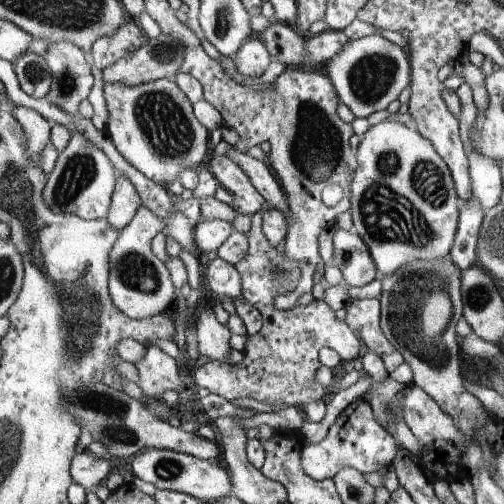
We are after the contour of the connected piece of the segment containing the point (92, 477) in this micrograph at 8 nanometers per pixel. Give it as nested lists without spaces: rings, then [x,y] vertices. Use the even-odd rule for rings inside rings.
[[[90,452],[77,453],[72,460],[72,475],[75,482],[92,490],[98,484],[103,483],[110,475],[111,464],[109,461],[97,458]]]

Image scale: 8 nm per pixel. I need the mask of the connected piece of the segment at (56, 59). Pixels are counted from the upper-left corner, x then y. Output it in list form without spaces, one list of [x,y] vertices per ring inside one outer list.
[[[52,43],[49,46],[45,58],[51,67],[54,83],[47,98],[72,115],[79,115],[81,103],[91,96],[95,86],[90,56],[73,43]]]

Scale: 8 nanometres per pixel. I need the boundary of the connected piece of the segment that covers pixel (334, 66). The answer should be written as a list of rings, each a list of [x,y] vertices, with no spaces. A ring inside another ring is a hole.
[[[379,34],[365,35],[349,42],[343,51],[332,58],[327,70],[341,102],[359,118],[367,118],[395,101],[410,79],[410,64],[403,49]]]

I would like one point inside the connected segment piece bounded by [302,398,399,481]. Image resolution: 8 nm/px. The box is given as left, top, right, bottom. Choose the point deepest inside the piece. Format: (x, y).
(356, 439)

